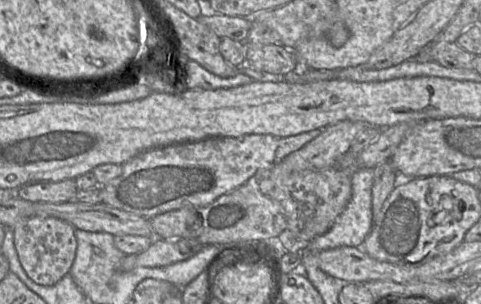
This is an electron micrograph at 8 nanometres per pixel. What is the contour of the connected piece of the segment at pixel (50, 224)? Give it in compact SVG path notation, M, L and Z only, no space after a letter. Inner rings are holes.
M52 217L19 220L13 227L14 247L27 276L36 284L52 286L69 273L76 255L75 228Z

